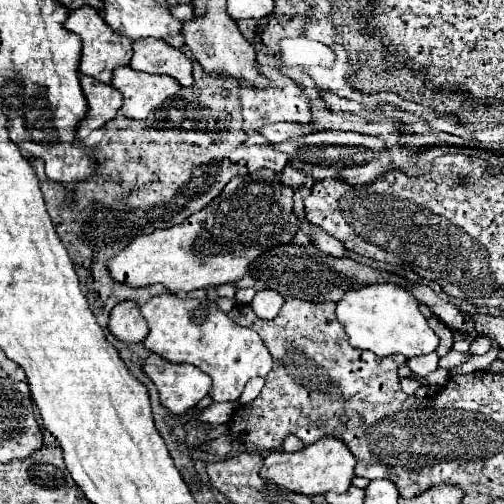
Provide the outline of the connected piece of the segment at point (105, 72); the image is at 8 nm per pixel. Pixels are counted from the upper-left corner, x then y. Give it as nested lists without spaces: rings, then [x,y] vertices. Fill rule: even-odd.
[[[80,7],[76,9],[70,19],[66,21],[66,29],[74,31],[82,37],[82,59],[80,59],[80,73],[90,75],[102,83],[112,81],[112,71],[118,65],[128,65],[132,57],[132,41],[124,41],[124,37],[116,37],[112,29],[102,21],[102,15],[94,7]]]

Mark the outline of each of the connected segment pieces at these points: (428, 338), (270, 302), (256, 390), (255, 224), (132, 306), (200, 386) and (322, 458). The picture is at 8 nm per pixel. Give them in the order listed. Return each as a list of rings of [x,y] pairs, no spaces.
[[[366,285],[364,289],[350,289],[342,301],[336,303],[336,317],[346,331],[348,343],[358,349],[368,349],[378,357],[402,353],[404,357],[416,357],[436,351],[438,337],[430,329],[426,317],[420,313],[416,297],[400,285]]]
[[[262,289],[252,299],[252,309],[260,319],[274,319],[284,303],[284,297],[274,289]]]
[[[255,377],[248,381],[240,399],[238,400],[240,405],[246,405],[254,400],[260,394],[264,383],[265,380],[262,377]]]
[[[258,169],[244,177],[234,177],[222,193],[210,201],[202,211],[194,213],[180,225],[154,231],[150,235],[136,237],[126,249],[108,261],[108,271],[112,279],[128,283],[132,287],[146,287],[162,283],[172,293],[218,287],[224,283],[236,283],[238,279],[252,273],[252,263],[266,251],[294,243],[294,233],[300,229],[300,217],[294,213],[294,189],[284,185],[276,173],[270,169]]]
[[[136,301],[118,303],[110,313],[108,327],[110,327],[112,335],[116,335],[118,339],[122,339],[126,343],[144,341],[144,337],[148,335],[148,325],[146,325]]]
[[[150,353],[144,361],[144,373],[158,387],[160,403],[176,415],[184,415],[190,407],[196,407],[212,387],[210,377],[202,369],[190,363],[166,361],[156,353]]]
[[[322,437],[312,445],[306,445],[300,451],[288,453],[288,451],[270,451],[264,459],[264,465],[260,469],[260,475],[276,485],[282,485],[290,491],[304,493],[304,495],[318,495],[318,493],[344,493],[354,479],[354,467],[356,457],[346,449],[346,443],[338,437]]]

